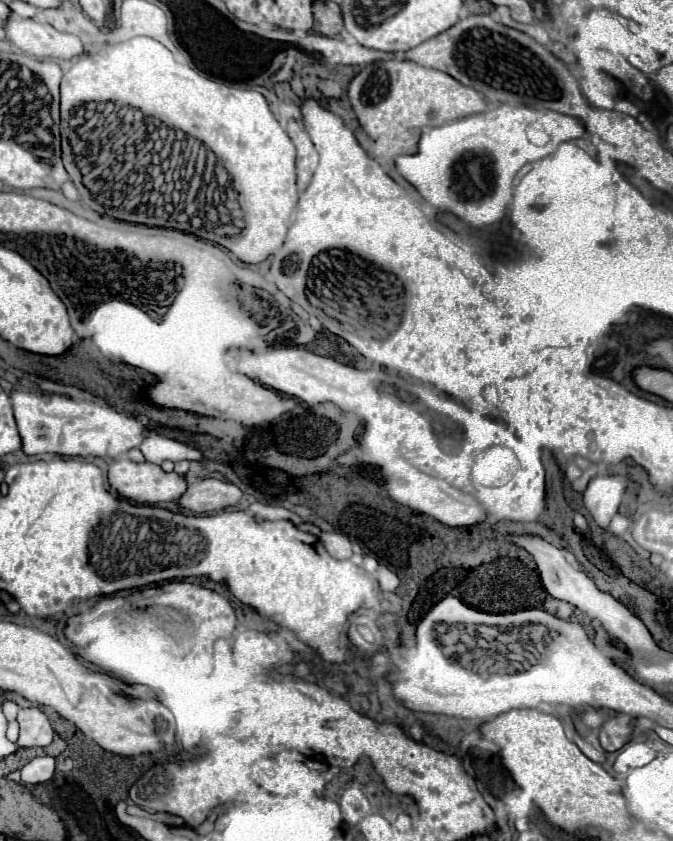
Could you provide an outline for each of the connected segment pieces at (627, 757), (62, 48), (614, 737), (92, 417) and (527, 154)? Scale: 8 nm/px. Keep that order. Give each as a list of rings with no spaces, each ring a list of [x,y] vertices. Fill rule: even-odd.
[[[630,743],[616,755],[616,771],[624,773],[636,767],[648,765],[652,759],[656,759],[656,751],[650,749],[646,743]]]
[[[8,17],[4,25],[8,41],[12,41],[20,51],[46,57],[46,59],[74,59],[86,53],[84,43],[70,33],[60,33],[52,25],[40,19],[22,19],[22,17]]]
[[[620,713],[616,717],[610,717],[602,723],[598,739],[600,739],[600,747],[606,753],[616,753],[620,751],[626,743],[630,743],[632,733],[634,733],[634,719],[632,715]]]
[[[12,391],[14,419],[26,455],[54,453],[62,457],[100,457],[116,459],[138,447],[144,437],[144,425],[130,415],[116,411],[100,401],[76,401],[64,395]]]
[[[504,103],[480,115],[424,129],[418,153],[398,157],[396,169],[430,205],[450,209],[474,227],[490,225],[504,217],[504,207],[512,199],[512,179],[522,165],[550,155],[560,141],[574,141],[584,133],[586,125],[578,117]]]

